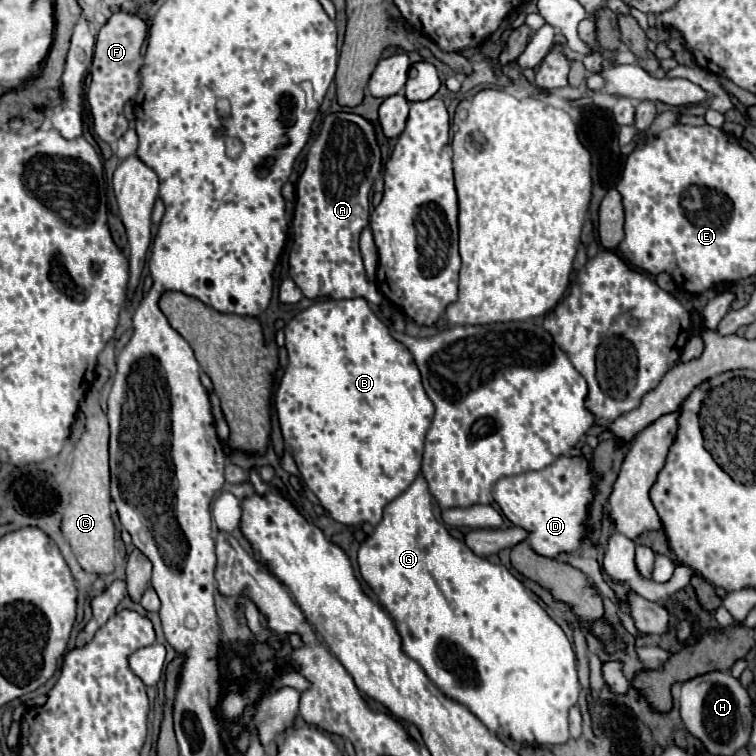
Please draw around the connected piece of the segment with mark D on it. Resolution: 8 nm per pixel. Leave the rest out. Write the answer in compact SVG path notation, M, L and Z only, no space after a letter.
M561 455L543 471L527 471L523 475L503 477L495 483L493 501L501 515L513 525L527 531L527 543L537 555L555 559L559 553L583 553L593 549L589 541L591 527L587 525L589 505L593 501L593 487L597 475L583 455Z

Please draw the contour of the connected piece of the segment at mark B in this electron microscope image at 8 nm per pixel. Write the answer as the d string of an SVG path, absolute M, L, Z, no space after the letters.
M363 297L313 303L287 323L285 347L289 363L275 393L275 409L285 445L305 485L335 521L343 525L377 525L383 507L419 475L425 435L435 415L413 355L389 335L389 329L373 315Z

